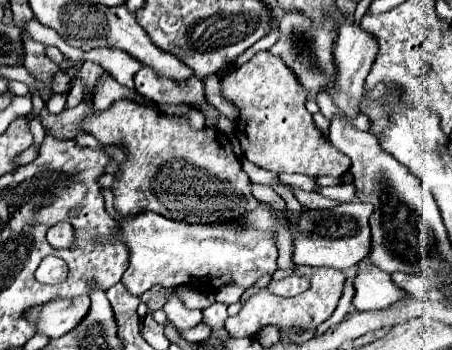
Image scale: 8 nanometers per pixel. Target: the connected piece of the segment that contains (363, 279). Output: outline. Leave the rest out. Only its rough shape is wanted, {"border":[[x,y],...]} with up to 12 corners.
{"border":[[370,260],[356,266],[354,300],[360,312],[382,310],[404,292]]}

